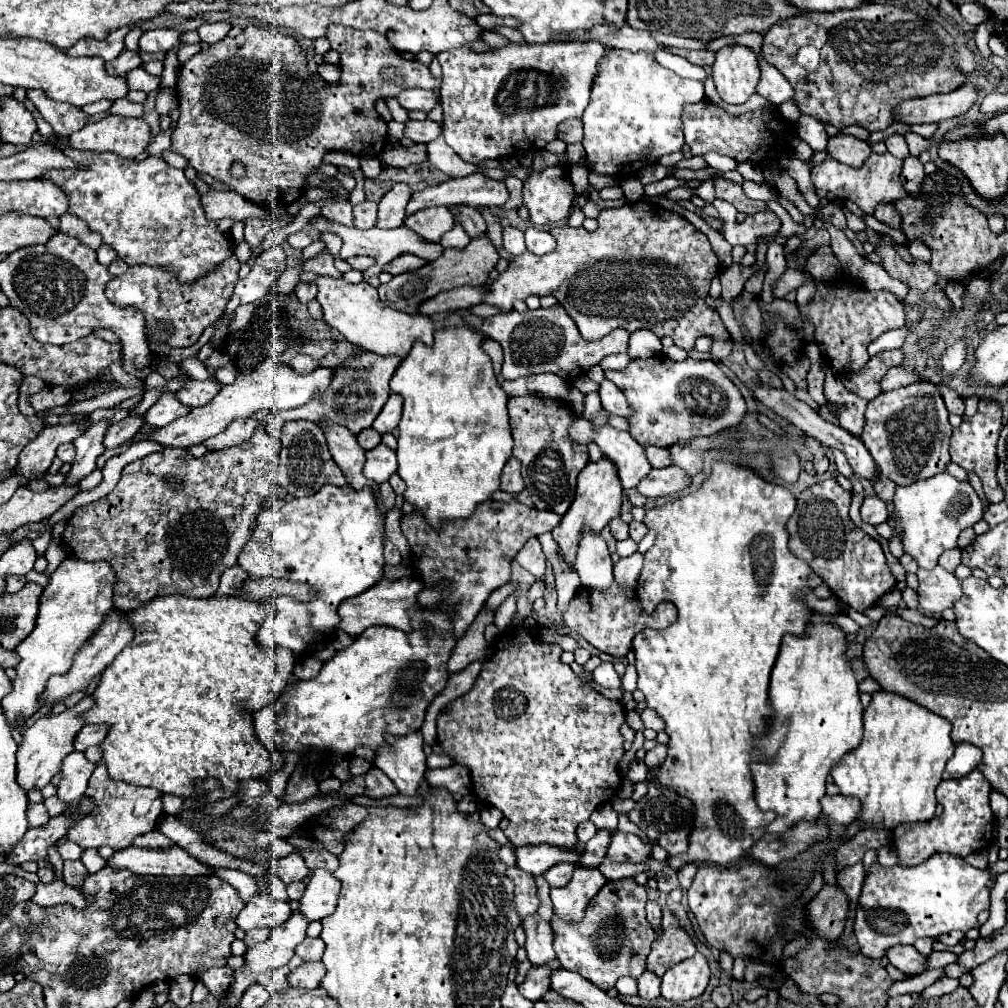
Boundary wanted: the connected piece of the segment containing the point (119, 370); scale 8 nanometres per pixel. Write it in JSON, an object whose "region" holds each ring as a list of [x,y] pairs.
{"region":[[[115,361],[109,366],[109,370],[119,387],[133,388],[144,384],[143,380],[129,375],[123,368],[121,361]]]}

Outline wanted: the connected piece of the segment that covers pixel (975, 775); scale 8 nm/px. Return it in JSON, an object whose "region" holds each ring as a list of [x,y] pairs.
{"region":[[[979,769],[971,771],[961,779],[941,781],[937,787],[937,801],[943,807],[941,815],[923,823],[905,823],[893,831],[899,865],[919,865],[935,853],[949,853],[967,857],[979,849],[987,849],[993,841],[993,811],[989,807],[991,785]]]}

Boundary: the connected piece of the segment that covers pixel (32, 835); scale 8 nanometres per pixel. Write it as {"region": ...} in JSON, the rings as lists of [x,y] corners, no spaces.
{"region":[[[59,815],[59,817],[51,817],[45,825],[41,827],[33,827],[27,829],[27,833],[23,835],[23,839],[15,845],[9,863],[13,865],[21,865],[25,861],[39,861],[47,857],[47,849],[59,841],[63,835],[67,835],[67,827],[73,823],[73,817],[67,815]]]}

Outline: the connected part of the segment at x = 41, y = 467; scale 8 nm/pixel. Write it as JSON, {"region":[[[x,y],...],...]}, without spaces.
{"region":[[[89,415],[83,417],[81,423],[69,423],[69,425],[53,425],[43,427],[43,431],[27,443],[27,447],[19,455],[19,475],[27,477],[27,481],[41,479],[41,475],[49,469],[55,451],[63,443],[75,441],[85,431],[85,421]]]}

